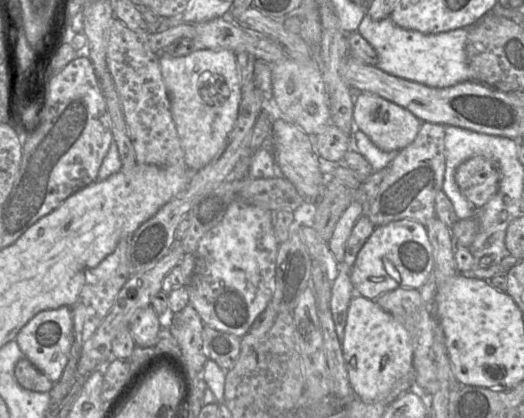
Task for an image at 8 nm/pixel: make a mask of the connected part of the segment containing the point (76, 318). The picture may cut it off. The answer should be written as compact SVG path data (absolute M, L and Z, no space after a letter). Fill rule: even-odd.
M122 239L111 254L105 257L96 267L88 269L85 273L85 284L72 306L74 341L79 344L77 362L84 343L93 335L107 316L119 291L130 278L127 251L128 239Z

